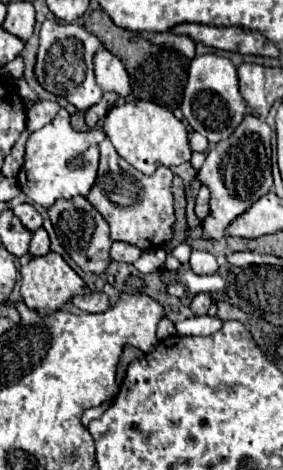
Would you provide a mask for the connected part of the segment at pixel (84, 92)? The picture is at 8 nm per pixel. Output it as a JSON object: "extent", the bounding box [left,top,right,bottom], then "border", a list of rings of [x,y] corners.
{"extent":[34,20,104,110],"border":[[[46,20],[40,28],[40,48],[34,68],[38,82],[48,92],[66,98],[72,106],[76,106],[76,110],[88,110],[92,104],[98,104],[100,96],[104,94],[94,80],[92,68],[92,58],[100,48],[104,48],[102,42],[94,34],[90,34],[84,26]]]}

